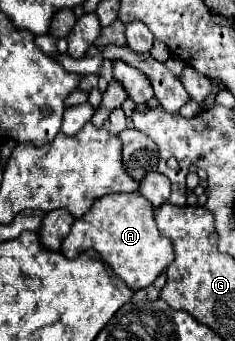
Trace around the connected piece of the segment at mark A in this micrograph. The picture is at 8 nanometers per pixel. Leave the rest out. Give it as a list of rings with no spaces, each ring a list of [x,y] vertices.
[[[141,193],[105,195],[93,203],[89,213],[75,219],[71,233],[63,239],[61,253],[75,259],[81,249],[95,249],[131,291],[149,287],[175,259],[171,241],[155,227],[153,207]]]

